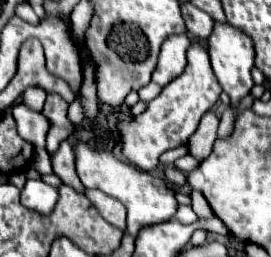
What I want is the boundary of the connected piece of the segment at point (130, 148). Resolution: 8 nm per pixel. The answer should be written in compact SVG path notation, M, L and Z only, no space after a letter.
M191 40L191 46L187 50L187 66L183 74L179 74L173 82L169 82L163 88L163 92L149 102L143 114L135 116L131 122L119 124L123 154L129 158L133 166L153 172L163 152L187 144L187 138L197 130L201 116L207 110L211 110L211 106L219 100L219 94L221 94L221 86L211 70L205 44L199 40Z

